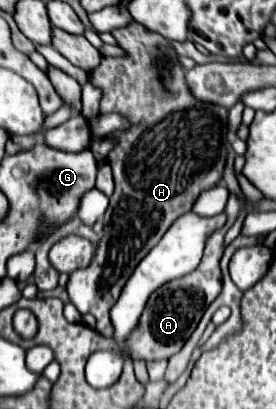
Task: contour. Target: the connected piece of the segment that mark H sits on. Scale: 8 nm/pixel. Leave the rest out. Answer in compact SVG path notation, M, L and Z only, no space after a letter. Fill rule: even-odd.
M132 21L126 27L114 29L112 35L118 41L118 47L126 51L126 55L102 57L100 65L94 71L90 71L90 83L94 83L94 87L102 91L100 115L120 113L128 119L130 127L126 131L112 131L108 135L116 141L106 157L114 175L114 193L110 195L110 205L104 213L104 231L96 245L96 253L90 265L72 271L70 281L66 285L70 301L82 315L92 313L96 317L96 331L104 337L114 335L114 325L110 321L108 311L118 299L134 267L162 239L168 227L180 215L192 209L194 201L202 191L220 183L228 153L228 111L214 103L202 103L192 95L192 91L186 85L186 69L180 65L172 41L164 39L154 31L148 31L136 21Z

